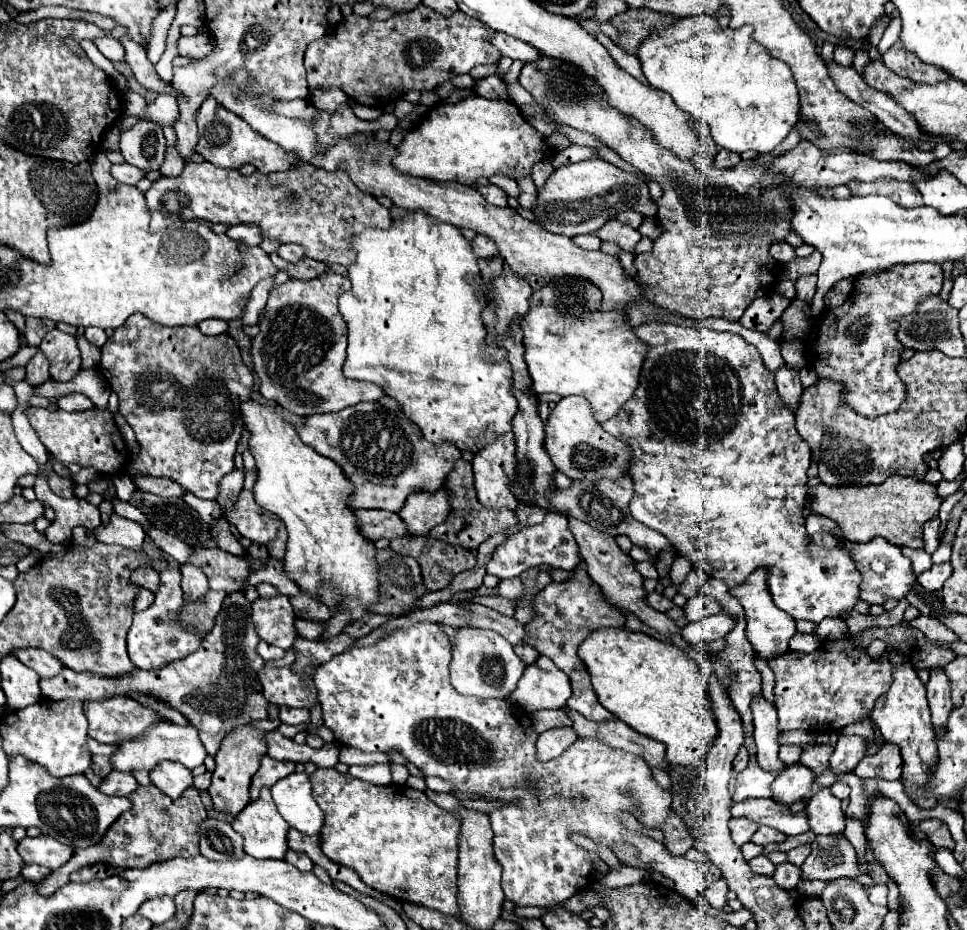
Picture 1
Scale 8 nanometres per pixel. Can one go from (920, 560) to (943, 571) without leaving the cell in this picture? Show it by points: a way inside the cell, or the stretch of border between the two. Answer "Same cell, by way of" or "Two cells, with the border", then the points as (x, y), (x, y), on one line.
Two cells, with the border (916, 577), (919, 576), (921, 572), (926, 572), (927, 570), (929, 570), (929, 568), (931, 568), (931, 566), (934, 564)

